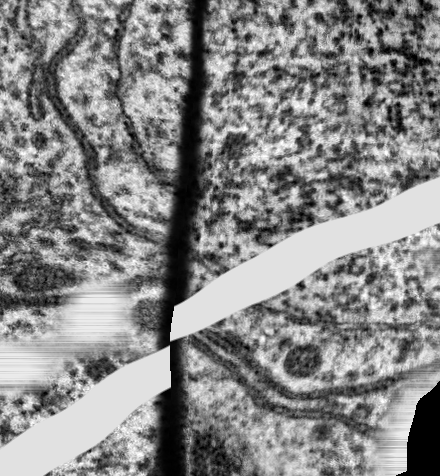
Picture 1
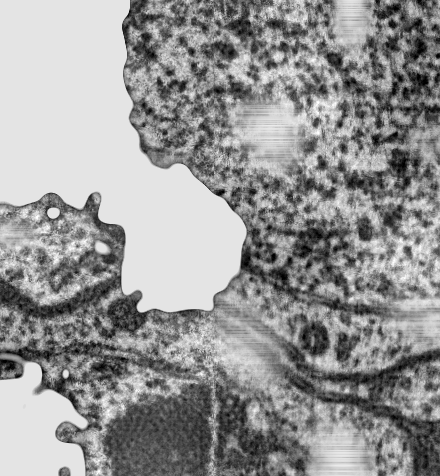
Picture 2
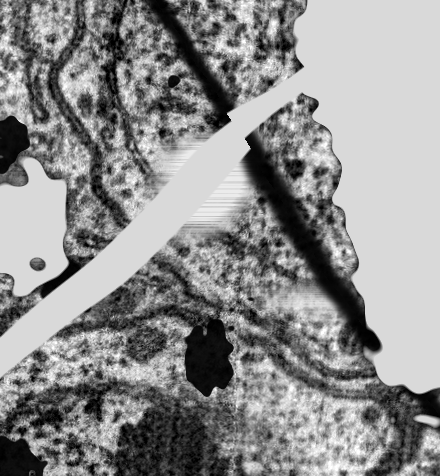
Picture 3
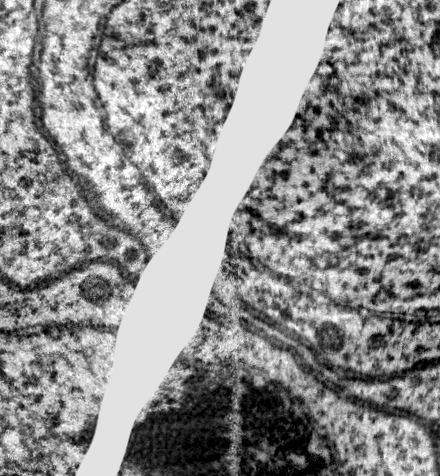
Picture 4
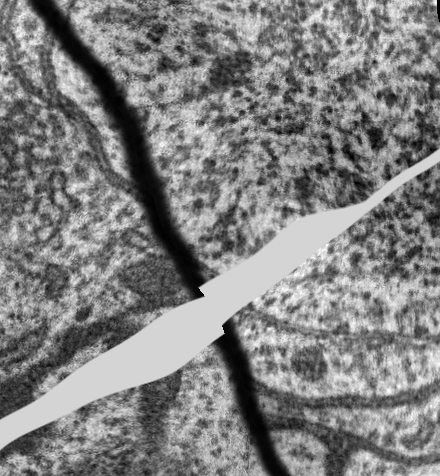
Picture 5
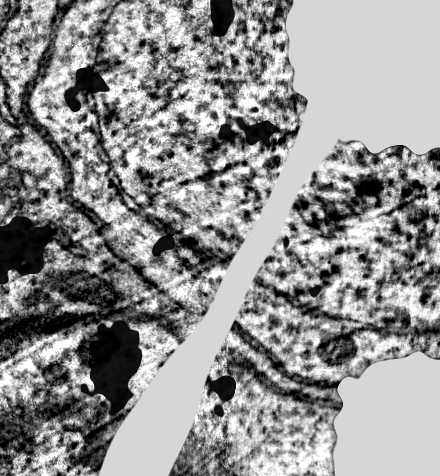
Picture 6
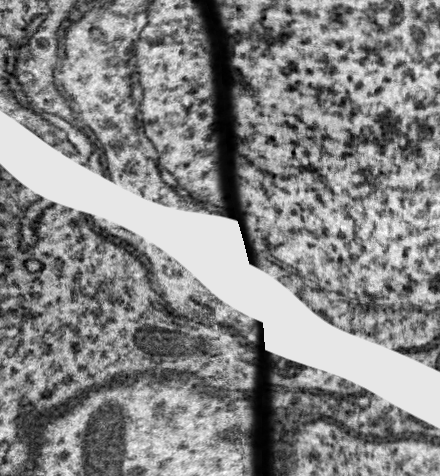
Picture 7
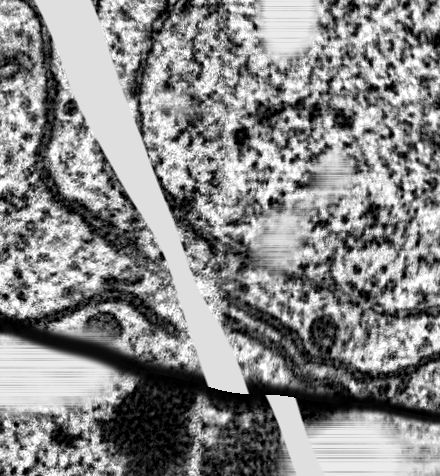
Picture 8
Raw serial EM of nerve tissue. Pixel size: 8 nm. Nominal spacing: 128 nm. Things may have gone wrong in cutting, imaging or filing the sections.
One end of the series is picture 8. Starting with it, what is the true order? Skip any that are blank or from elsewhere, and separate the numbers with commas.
8, 4, 2, 1, 3, 6, 5, 7

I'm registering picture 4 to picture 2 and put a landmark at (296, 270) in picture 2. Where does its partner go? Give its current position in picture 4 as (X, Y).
(316, 278)

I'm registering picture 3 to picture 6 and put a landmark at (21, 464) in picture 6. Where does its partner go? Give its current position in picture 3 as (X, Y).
(58, 474)

